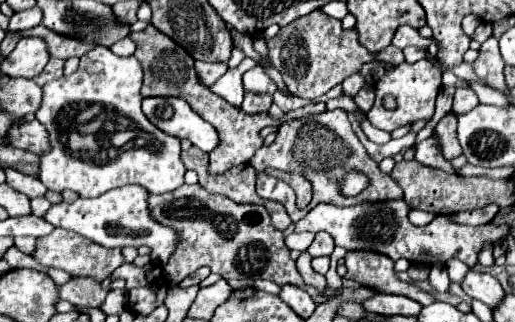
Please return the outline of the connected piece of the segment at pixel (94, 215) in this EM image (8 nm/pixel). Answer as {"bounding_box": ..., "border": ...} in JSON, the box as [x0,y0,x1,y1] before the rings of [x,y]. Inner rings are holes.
{"bounding_box":[44,186,178,266],"border":[[[122,186],[98,198],[78,198],[72,204],[66,202],[52,204],[52,208],[44,214],[44,220],[48,220],[52,226],[78,232],[84,238],[102,244],[106,248],[124,248],[124,246],[140,248],[142,244],[146,244],[152,250],[152,262],[164,266],[178,242],[178,236],[168,226],[162,226],[150,218],[146,198],[148,192],[142,190],[140,186]]]}

